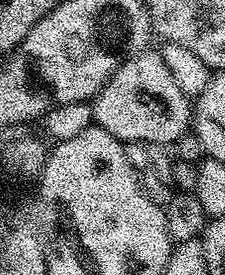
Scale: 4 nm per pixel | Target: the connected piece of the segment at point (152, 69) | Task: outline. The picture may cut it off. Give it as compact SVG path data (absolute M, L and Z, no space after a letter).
M144 49L124 61L93 100L94 122L124 144L149 141L174 145L182 135L188 134L193 123L192 100L173 81L173 73L169 73L162 54L151 50Z

